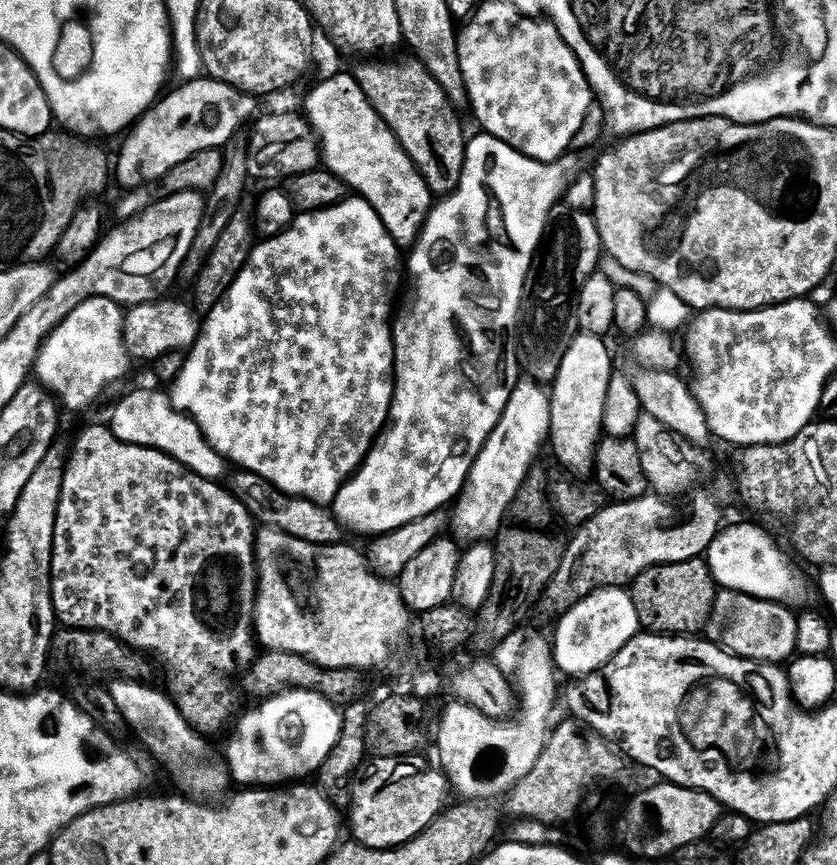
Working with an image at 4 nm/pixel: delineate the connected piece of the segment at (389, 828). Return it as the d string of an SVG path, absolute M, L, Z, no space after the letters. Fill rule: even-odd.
M420 754L415 756L399 756L398 758L376 758L363 769L362 775L359 778L353 779L350 813L352 812L351 839L355 841L355 843L366 846L367 848L401 848L403 844L410 842L415 836L425 832L425 830L435 822L436 817L445 811L446 803L444 804L444 799L447 798L448 792L450 793L450 781L439 767L424 768L424 758L425 757Z

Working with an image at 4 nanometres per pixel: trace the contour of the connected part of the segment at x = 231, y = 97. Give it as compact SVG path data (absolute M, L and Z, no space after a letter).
M199 77L191 79L183 83L182 87L174 92L161 97L156 104L152 106L142 116L135 125L132 135L126 142L118 160L118 166L115 165L118 172L118 178L123 189L131 190L145 185L144 176L148 176L152 180L162 180L166 173L178 166L181 162L186 162L194 154L200 153L202 150L224 148L227 147L234 134L256 110L257 99L251 93L245 92L243 89L234 88L229 84L222 83L220 80L214 80L207 77Z

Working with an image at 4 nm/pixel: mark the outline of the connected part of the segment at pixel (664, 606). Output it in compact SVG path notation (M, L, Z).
M697 558L646 570L637 580L632 581L630 599L638 610L641 625L649 633L691 636L707 629L717 591L718 585L712 578L707 559Z

